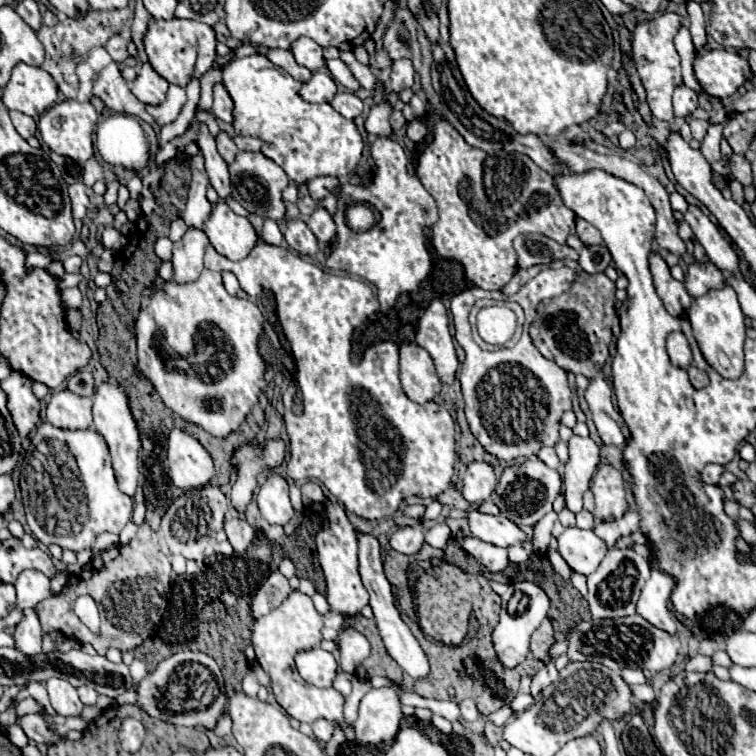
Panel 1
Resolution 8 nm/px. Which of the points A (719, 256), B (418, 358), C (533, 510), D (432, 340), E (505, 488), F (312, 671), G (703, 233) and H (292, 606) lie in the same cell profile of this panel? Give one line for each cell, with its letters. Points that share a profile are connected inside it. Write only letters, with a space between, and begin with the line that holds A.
A G
B
C E
D
F
H

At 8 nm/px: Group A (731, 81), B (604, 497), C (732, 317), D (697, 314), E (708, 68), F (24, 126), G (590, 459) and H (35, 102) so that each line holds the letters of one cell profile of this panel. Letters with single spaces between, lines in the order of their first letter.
A E
B
C D
F
G
H

